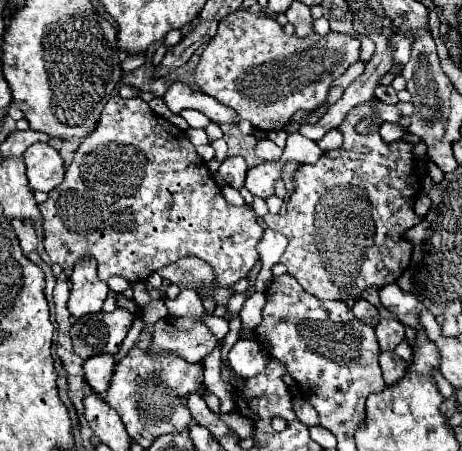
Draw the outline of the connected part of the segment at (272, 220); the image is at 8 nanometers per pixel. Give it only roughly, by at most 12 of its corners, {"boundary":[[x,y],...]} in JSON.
{"boundary":[[355,106],[297,168],[287,274],[353,304],[393,284],[421,220],[411,144]]}

